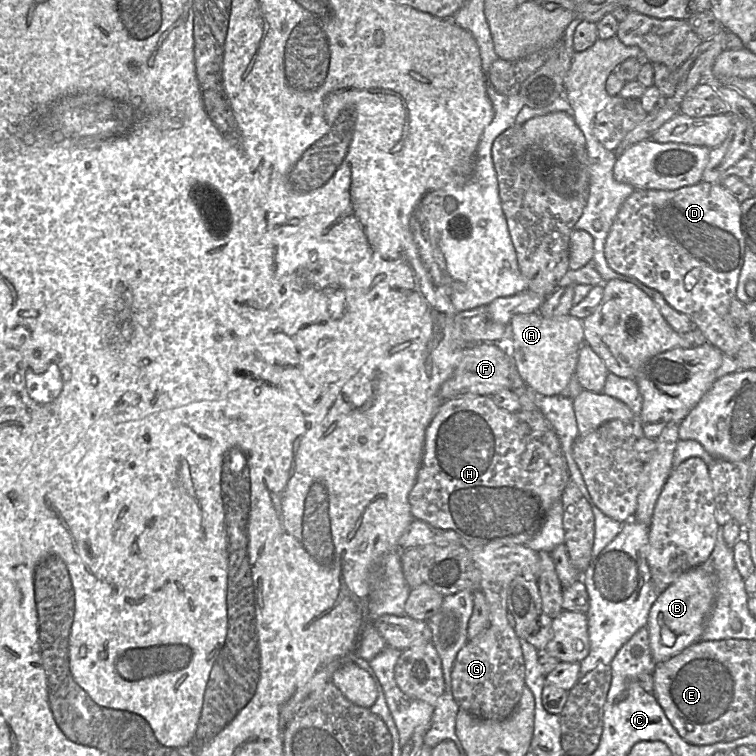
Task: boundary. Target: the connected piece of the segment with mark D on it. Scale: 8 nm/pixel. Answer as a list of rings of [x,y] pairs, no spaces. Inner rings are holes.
[[[699,182],[693,186],[682,187],[677,190],[634,190],[622,204],[607,236],[604,254],[608,266],[615,272],[638,279],[646,286],[657,290],[665,298],[667,303],[677,311],[687,315],[698,328],[706,340],[721,352],[728,356],[736,355],[739,349],[739,341],[736,335],[736,327],[731,322],[729,307],[733,299],[736,299],[736,290],[741,269],[744,264],[747,244],[743,235],[741,219],[741,197],[732,194],[720,183]]]

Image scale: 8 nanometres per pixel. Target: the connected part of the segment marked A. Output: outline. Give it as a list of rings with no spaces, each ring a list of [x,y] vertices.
[[[533,312],[515,315],[510,328],[511,342],[505,347],[522,379],[537,395],[560,395],[576,374],[579,352],[585,343],[583,320],[571,315],[545,318],[539,312]]]

